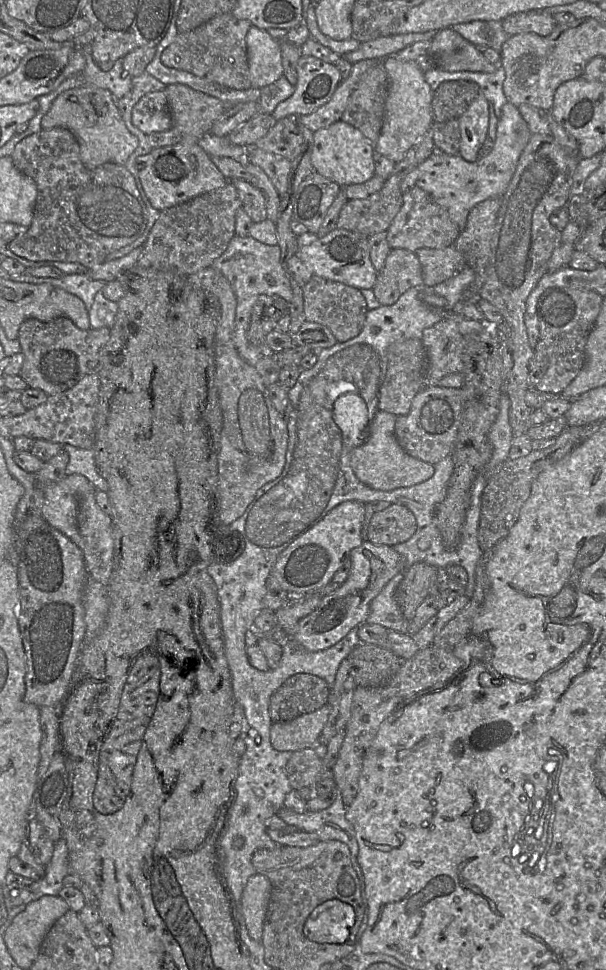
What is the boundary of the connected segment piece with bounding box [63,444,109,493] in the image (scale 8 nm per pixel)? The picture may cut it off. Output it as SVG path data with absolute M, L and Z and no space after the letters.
M69 444L63 445L63 449L69 456L69 462L65 469L66 476L83 475L94 485L97 491L108 492L108 483L97 470L93 449L81 449Z

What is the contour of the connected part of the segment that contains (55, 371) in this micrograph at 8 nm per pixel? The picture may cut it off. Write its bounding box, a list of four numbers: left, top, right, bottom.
[17,317,110,396]

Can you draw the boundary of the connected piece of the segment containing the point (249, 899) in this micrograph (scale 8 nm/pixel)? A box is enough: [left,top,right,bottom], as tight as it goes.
[239,873,270,941]

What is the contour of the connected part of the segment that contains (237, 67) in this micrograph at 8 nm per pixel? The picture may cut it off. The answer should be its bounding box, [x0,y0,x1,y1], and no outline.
[161,12,252,89]

